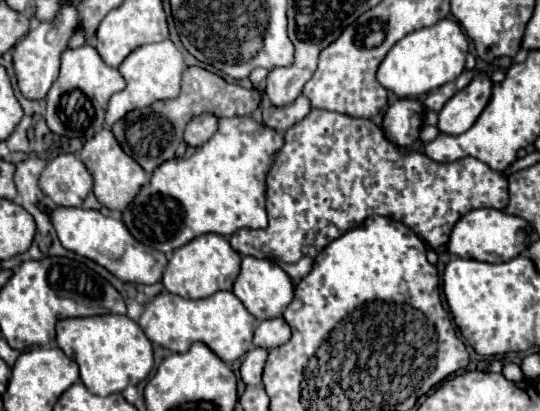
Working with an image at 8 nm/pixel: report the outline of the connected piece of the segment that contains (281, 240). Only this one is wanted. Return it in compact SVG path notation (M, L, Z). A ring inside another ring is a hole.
M311 110L303 120L293 124L283 134L283 146L273 156L273 164L267 172L267 214L269 226L265 230L237 230L229 236L229 244L241 256L265 258L279 264L293 282L299 282L309 274L315 256L341 234L363 224L367 216L379 214L403 222L409 226L421 240L431 248L443 246L449 240L449 234L455 222L475 208L495 208L505 210L507 206L507 178L501 172L491 170L487 164L477 158L461 158L457 162L441 164L433 162L425 154L411 152L401 154L381 132L377 124L365 118L353 118L329 110ZM305 232L315 232L315 242L303 246Z

